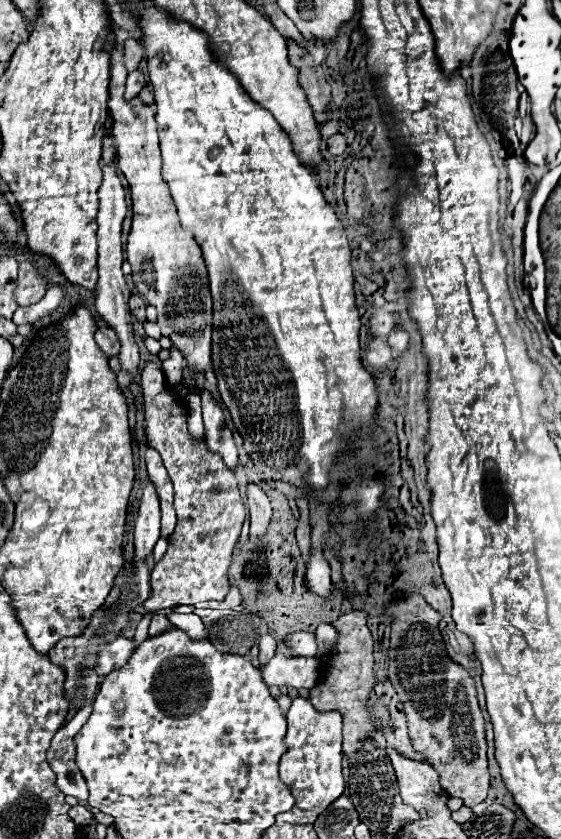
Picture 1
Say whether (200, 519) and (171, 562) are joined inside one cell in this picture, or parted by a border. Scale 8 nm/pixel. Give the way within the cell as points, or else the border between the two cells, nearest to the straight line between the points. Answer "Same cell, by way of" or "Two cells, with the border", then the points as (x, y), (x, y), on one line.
Same cell, by way of (186, 544)

